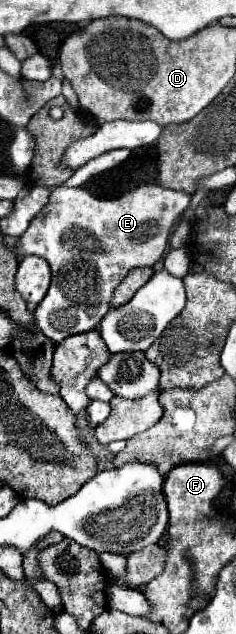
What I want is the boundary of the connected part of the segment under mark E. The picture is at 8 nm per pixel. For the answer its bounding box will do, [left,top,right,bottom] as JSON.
[16,186,190,342]

